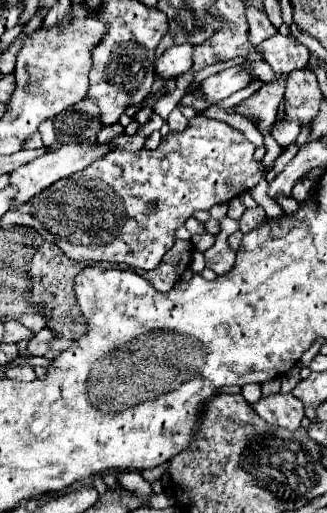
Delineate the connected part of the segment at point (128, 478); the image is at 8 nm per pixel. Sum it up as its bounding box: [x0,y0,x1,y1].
[118,472,150,494]

